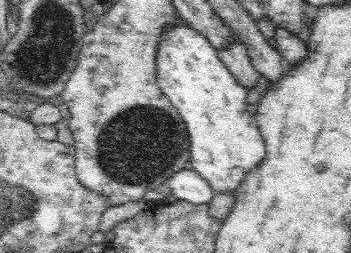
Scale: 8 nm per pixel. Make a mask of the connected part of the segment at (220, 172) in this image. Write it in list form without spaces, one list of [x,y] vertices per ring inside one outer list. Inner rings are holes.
[[[179,17],[162,34],[156,53],[157,81],[170,103],[178,109],[190,138],[190,167],[206,179],[214,193],[236,191],[246,174],[266,155],[265,141],[255,115],[247,110],[247,89],[219,59],[205,35],[188,26]]]

